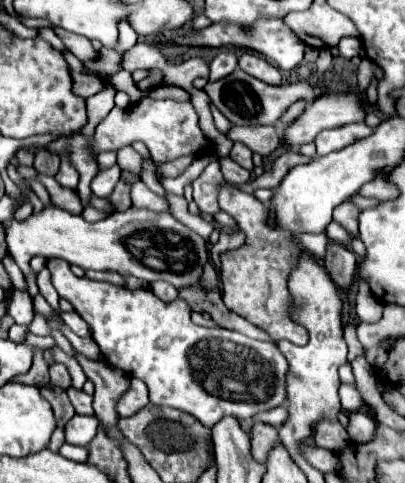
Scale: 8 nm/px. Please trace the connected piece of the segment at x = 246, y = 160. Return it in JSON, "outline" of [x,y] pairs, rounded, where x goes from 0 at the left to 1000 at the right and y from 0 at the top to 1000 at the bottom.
{"outline":[[[580,294],[575,298],[575,306],[570,306],[570,319],[565,319],[590,344],[600,344],[600,348],[610,348],[610,352],[625,352],[625,331],[620,331],[620,311],[605,302],[605,298],[595,298],[595,294]]]}

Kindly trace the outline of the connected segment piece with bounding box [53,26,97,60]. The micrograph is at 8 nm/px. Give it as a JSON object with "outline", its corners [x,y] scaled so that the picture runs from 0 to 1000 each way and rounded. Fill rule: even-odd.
{"outline":[[[131,54],[131,66],[156,83],[160,99],[170,108],[180,108],[195,124],[230,124],[240,116],[240,104],[225,95],[225,87],[210,75],[195,75],[195,70],[165,66],[156,58],[136,58],[136,54]]]}

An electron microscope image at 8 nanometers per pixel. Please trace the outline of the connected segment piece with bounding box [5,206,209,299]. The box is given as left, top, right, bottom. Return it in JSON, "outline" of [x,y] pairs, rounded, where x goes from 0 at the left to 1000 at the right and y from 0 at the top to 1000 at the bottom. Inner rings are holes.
{"outline":[[[121,427],[101,443],[77,443],[62,460],[32,455],[27,468],[12,468],[12,480],[22,522],[64,576],[77,619],[96,607],[89,569],[72,555],[72,538],[86,526],[106,526],[111,534],[141,530],[210,559],[289,563],[299,571],[333,571],[363,584],[402,580],[427,588],[437,600],[481,592],[501,567],[501,551],[516,542],[511,497],[422,443],[358,431],[319,431],[314,439],[269,443],[249,460],[210,460],[200,447]]]}

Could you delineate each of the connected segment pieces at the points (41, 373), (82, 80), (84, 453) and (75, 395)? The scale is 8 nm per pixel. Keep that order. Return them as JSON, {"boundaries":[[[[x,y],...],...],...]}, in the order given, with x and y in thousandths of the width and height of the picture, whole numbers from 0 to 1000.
{"boundaries":[[[[91,729],[77,766],[67,774],[57,774],[57,778],[37,778],[32,791],[81,795],[81,799],[111,799],[111,795],[121,795],[121,770],[116,770],[116,754],[106,745],[106,729]]],[[[175,145],[175,157],[180,157],[180,186],[190,190],[190,199],[220,203],[254,182],[254,170],[240,157],[200,153],[200,149],[185,149],[185,145]]],[[[156,919],[146,928],[146,940],[170,948],[170,952],[185,952],[185,957],[215,957],[215,944],[220,944],[220,932],[210,923],[180,923],[180,919]]],[[[180,799],[165,803],[160,812],[165,812],[165,820],[170,820],[170,828],[175,828],[190,857],[230,857],[230,836],[225,836],[230,820],[220,820],[205,807],[190,807]]]]}

